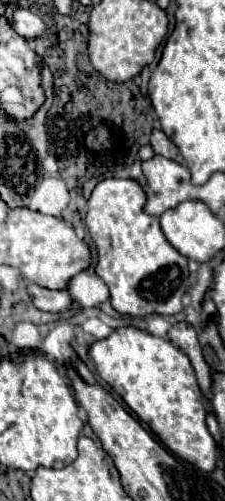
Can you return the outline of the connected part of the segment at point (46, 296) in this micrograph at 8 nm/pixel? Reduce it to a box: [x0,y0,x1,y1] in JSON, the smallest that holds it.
[28,283,72,311]

